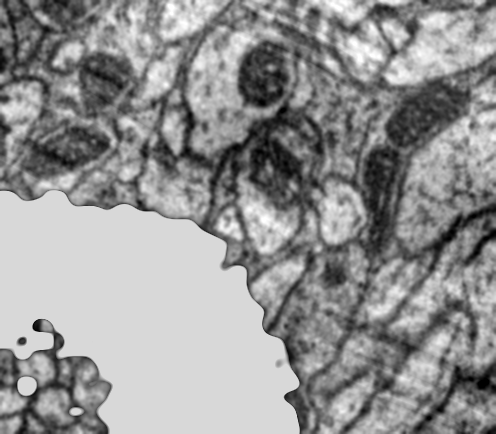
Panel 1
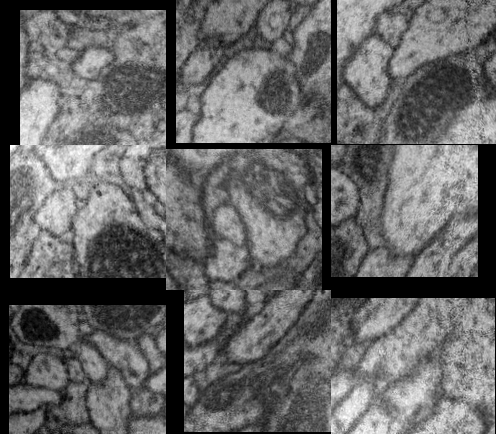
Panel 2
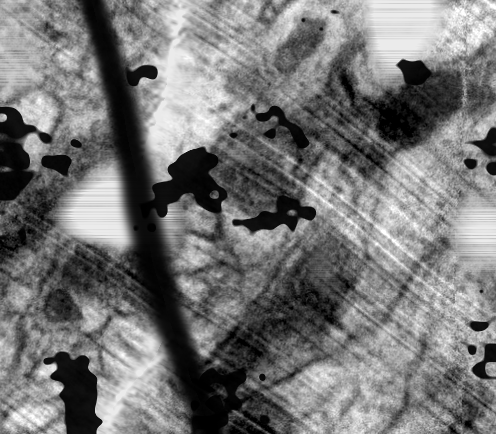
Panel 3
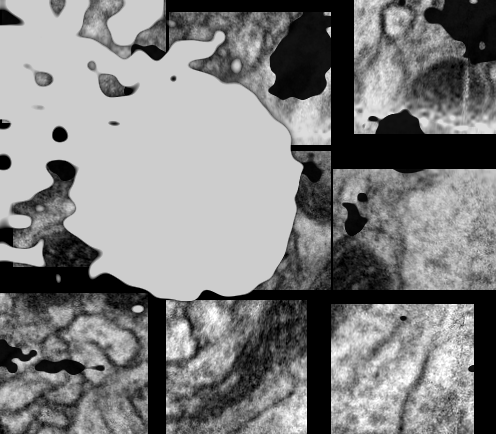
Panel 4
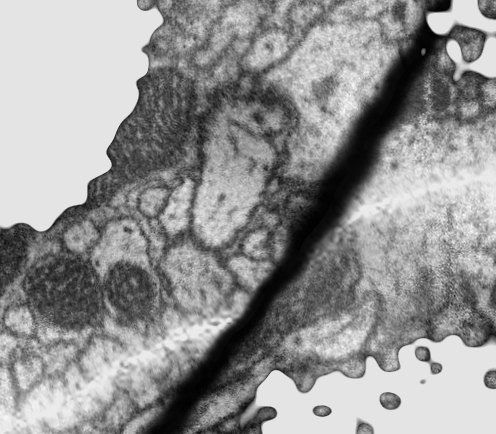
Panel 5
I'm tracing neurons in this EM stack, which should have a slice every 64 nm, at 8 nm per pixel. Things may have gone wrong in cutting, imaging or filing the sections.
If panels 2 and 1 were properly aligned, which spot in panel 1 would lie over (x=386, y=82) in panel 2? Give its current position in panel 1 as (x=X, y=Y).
(x=384, y=83)

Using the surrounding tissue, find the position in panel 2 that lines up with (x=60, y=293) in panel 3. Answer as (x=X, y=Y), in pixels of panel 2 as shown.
(x=37, y=312)

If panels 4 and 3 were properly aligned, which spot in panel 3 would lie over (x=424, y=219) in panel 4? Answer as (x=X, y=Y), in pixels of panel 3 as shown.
(x=397, y=183)

